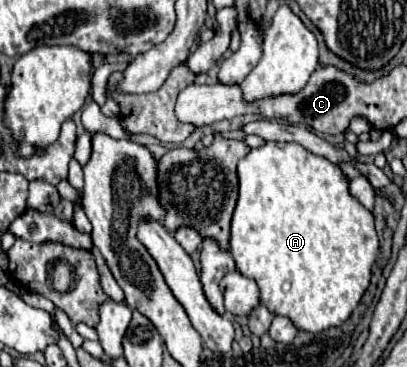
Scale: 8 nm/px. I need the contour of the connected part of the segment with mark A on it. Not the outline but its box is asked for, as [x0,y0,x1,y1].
[229,141,379,333]

